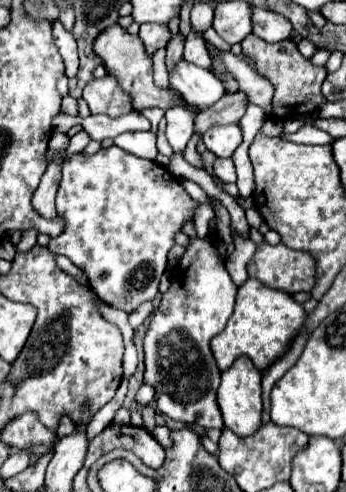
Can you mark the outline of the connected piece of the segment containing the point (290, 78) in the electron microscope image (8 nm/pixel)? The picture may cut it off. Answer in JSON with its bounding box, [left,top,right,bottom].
[241,34,327,120]

